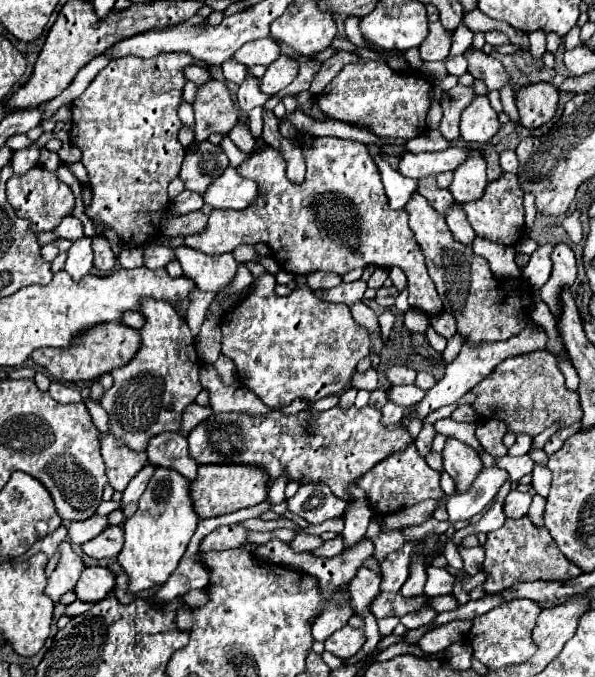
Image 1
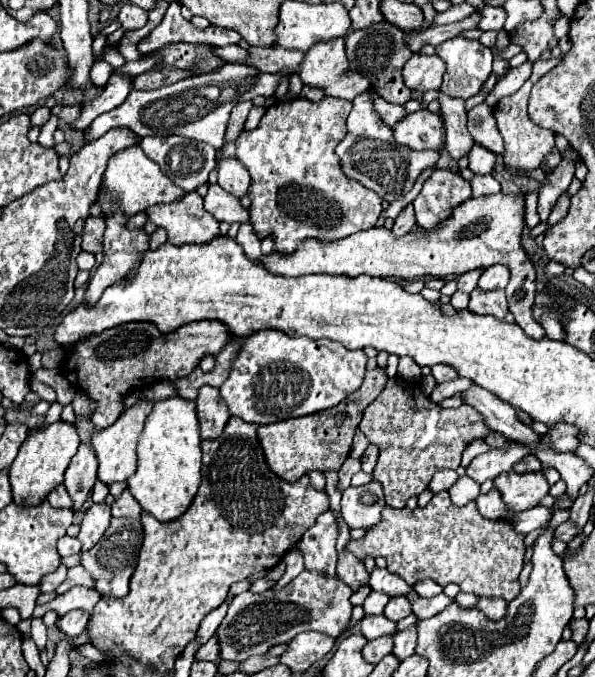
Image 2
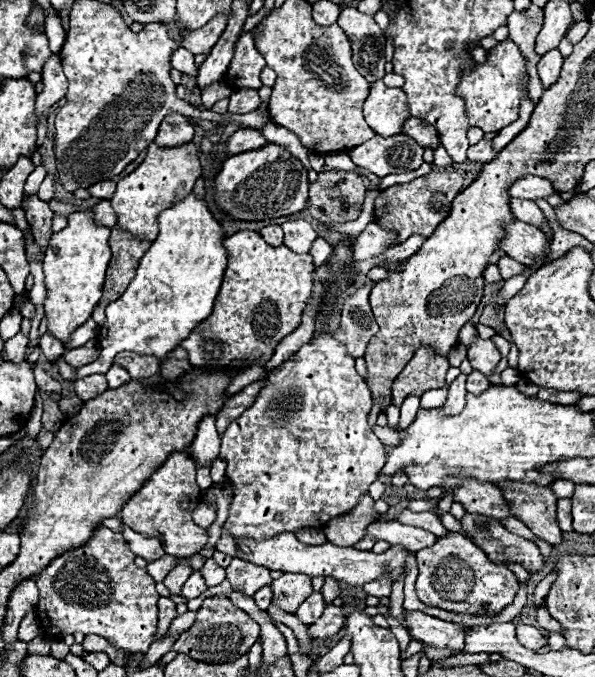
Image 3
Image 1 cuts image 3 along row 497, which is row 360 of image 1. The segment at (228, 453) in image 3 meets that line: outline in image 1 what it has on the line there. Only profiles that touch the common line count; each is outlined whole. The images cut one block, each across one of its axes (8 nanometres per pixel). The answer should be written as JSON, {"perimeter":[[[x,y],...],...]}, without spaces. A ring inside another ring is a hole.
{"perimeter":[[[264,274],[254,278],[248,296],[244,296],[228,314],[222,318],[222,354],[228,356],[238,370],[240,382],[250,388],[266,406],[278,410],[288,406],[294,400],[306,400],[314,404],[326,396],[342,396],[352,388],[352,378],[356,366],[362,358],[368,356],[370,338],[368,332],[354,322],[350,306],[332,304],[318,298],[310,288],[296,288],[290,296],[280,298],[276,292],[276,278]]]}

